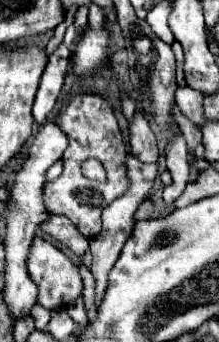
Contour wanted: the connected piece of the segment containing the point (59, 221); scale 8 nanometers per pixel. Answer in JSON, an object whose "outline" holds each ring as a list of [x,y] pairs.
{"outline":[[[51,215],[49,221],[47,221],[47,225],[41,227],[41,231],[47,233],[47,235],[51,235],[53,239],[57,239],[59,243],[67,245],[77,255],[77,259],[83,259],[85,251],[89,249],[87,237],[83,237],[77,231],[77,227],[65,215]]]}

